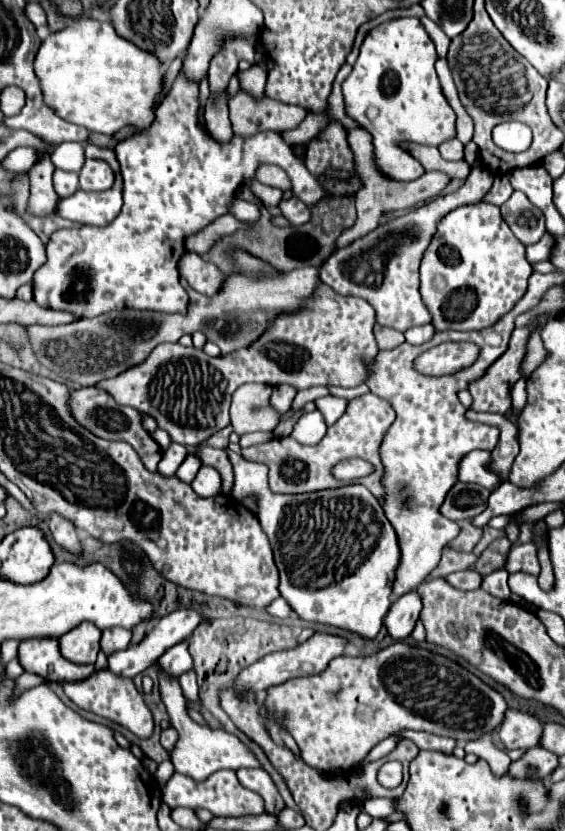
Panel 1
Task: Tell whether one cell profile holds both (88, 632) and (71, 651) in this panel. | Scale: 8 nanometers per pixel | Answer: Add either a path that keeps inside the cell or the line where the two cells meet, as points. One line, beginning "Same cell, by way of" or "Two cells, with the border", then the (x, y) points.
Same cell, by way of (80, 643)

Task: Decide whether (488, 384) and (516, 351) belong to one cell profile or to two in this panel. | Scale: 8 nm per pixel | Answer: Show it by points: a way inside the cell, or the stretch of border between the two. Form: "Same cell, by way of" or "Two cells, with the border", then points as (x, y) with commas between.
Same cell, by way of (500, 368)

